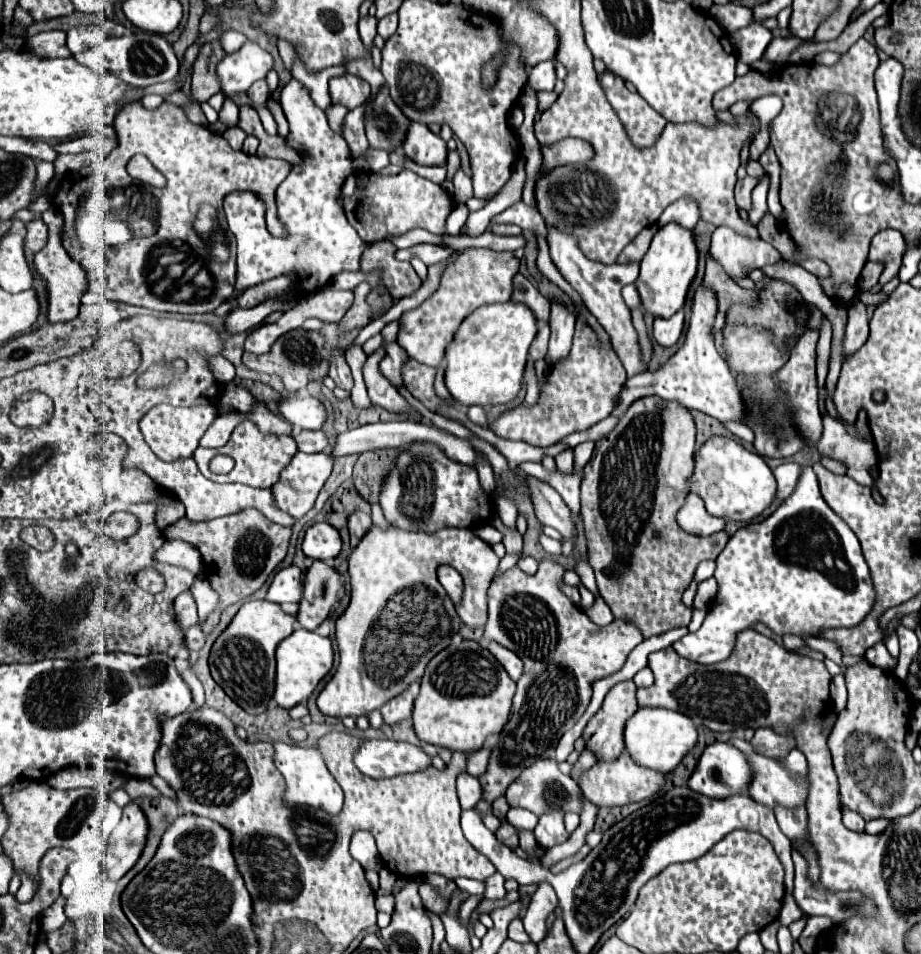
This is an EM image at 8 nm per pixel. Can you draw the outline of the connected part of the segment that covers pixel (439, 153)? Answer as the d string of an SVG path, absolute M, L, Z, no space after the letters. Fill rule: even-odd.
M411 123L407 131L407 141L403 141L405 155L419 165L443 165L447 161L445 141L431 133L423 123Z

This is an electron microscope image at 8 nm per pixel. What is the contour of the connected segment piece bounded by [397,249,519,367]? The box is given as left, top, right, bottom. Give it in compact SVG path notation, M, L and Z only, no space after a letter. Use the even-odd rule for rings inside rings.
M465 249L451 263L439 283L439 289L417 309L403 313L399 319L401 329L397 343L407 351L409 357L419 363L438 367L444 359L445 347L451 343L461 321L477 307L491 303L505 303L511 297L511 281L519 271L519 261L513 253L497 253L491 249Z

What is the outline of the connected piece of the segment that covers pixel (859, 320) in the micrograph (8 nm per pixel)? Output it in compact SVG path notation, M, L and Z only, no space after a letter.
M857 301L855 305L849 307L849 321L847 321L847 331L845 331L845 355L855 353L855 349L859 349L869 335L869 325L867 325L867 307Z

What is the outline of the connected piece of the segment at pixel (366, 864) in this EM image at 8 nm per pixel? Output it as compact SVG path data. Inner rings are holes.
M357 831L351 837L351 855L353 855L353 859L357 859L363 865L363 869L379 871L383 867L379 855L377 855L375 839L367 831Z

